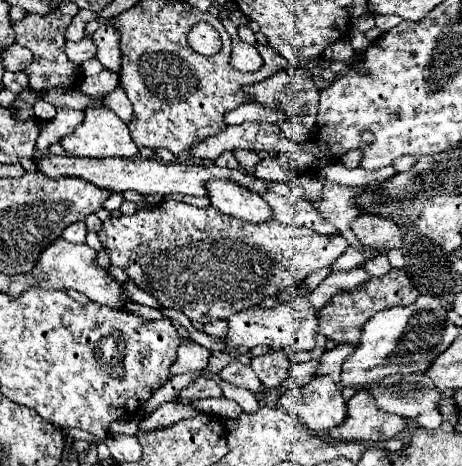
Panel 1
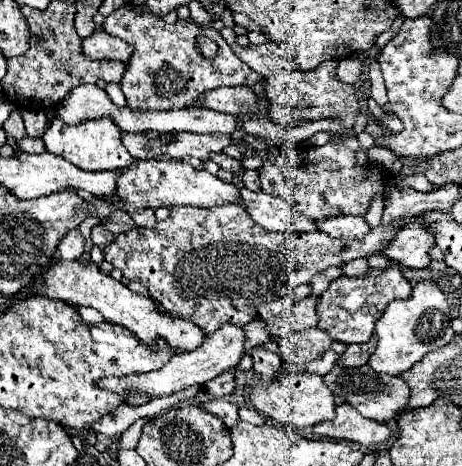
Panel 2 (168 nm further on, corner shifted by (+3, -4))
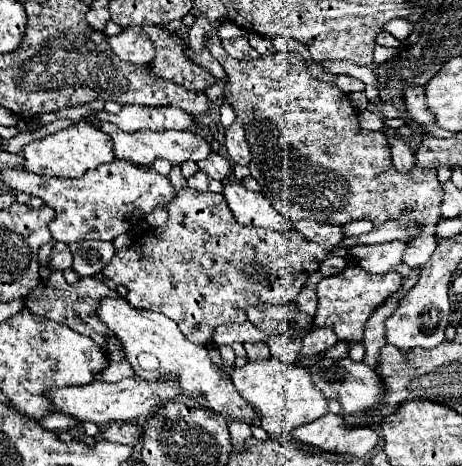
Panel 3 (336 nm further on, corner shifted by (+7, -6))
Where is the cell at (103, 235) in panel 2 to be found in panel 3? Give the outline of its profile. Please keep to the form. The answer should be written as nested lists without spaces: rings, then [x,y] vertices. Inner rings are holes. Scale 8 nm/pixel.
[[[85,240],[85,242],[73,242],[69,244],[73,254],[73,270],[79,276],[95,276],[99,274],[109,260],[115,256],[113,242],[101,242],[101,240]]]

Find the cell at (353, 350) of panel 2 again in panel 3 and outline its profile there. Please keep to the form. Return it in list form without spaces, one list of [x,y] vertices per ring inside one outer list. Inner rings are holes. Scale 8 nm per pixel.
[[[413,268],[411,270],[411,274],[407,276],[407,278],[403,278],[403,284],[401,284],[401,288],[397,290],[397,294],[393,294],[393,296],[389,296],[373,314],[371,314],[371,318],[369,318],[369,322],[367,322],[367,326],[365,326],[365,364],[367,366],[375,366],[377,364],[377,358],[379,358],[379,348],[381,346],[385,346],[387,344],[387,340],[385,340],[385,318],[389,318],[393,312],[395,312],[395,308],[399,306],[399,302],[405,298],[405,294],[413,288],[413,284],[417,282],[417,278],[419,278],[419,270],[417,268]]]

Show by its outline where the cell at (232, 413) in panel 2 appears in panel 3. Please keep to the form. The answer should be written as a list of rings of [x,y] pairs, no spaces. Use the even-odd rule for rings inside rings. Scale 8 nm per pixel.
[[[229,422],[229,430],[231,430],[231,442],[233,442],[235,450],[239,450],[241,446],[245,446],[243,442],[253,436],[251,434],[251,426],[243,424],[243,422]]]

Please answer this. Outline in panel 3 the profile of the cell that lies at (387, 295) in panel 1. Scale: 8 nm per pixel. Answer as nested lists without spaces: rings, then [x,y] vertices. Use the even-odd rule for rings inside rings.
[[[347,266],[343,272],[335,276],[321,278],[317,286],[317,296],[319,296],[319,308],[313,324],[317,328],[331,328],[339,340],[345,342],[361,342],[363,340],[363,330],[365,322],[373,314],[389,294],[397,292],[397,286],[401,286],[401,276],[397,272],[387,272],[387,274],[369,274],[367,270],[361,270],[359,266]]]

